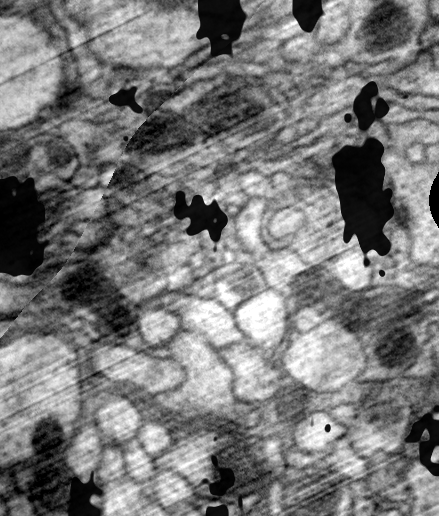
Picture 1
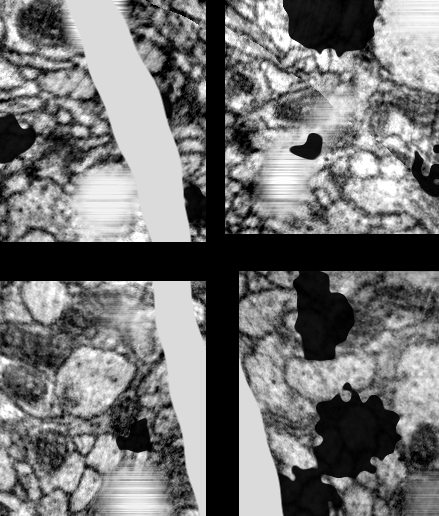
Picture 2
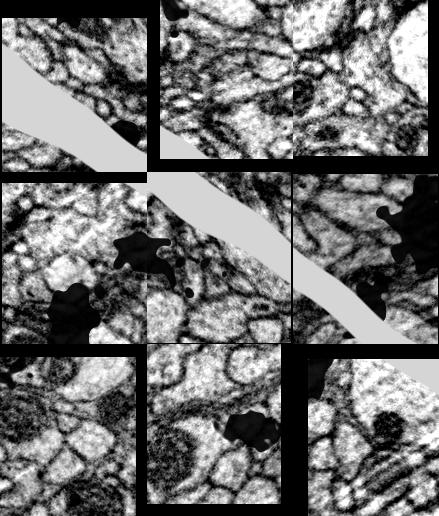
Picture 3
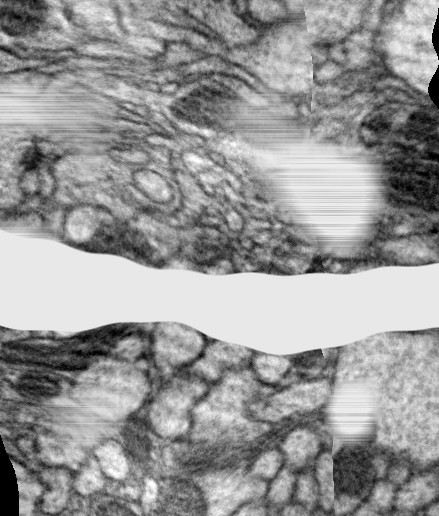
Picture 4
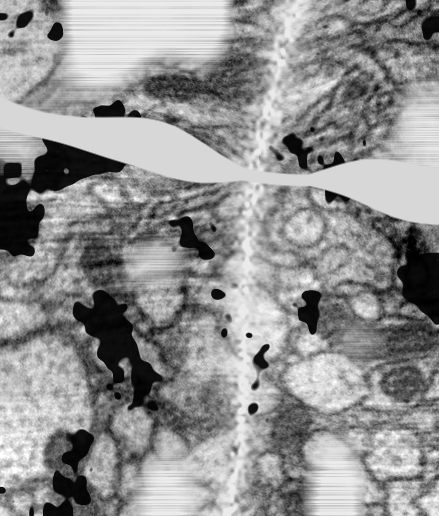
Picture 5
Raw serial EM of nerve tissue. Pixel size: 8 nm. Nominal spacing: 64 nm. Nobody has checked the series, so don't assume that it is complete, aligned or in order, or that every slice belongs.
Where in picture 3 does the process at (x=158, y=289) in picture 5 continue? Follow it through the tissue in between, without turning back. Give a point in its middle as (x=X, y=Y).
(x=268, y=333)

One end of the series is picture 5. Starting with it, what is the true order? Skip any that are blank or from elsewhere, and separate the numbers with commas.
5, 4, 1, 2, 3

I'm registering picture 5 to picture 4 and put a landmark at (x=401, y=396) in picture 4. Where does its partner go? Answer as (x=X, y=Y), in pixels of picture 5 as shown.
(x=16, y=417)

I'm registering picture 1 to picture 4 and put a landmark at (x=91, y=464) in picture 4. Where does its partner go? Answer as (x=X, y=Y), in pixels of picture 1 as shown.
(x=348, y=445)

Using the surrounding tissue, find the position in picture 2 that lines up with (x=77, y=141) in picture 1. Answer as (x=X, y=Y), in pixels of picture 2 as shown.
(x=359, y=109)

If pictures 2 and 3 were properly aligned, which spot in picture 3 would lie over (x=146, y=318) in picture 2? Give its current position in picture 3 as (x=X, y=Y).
(x=156, y=299)

